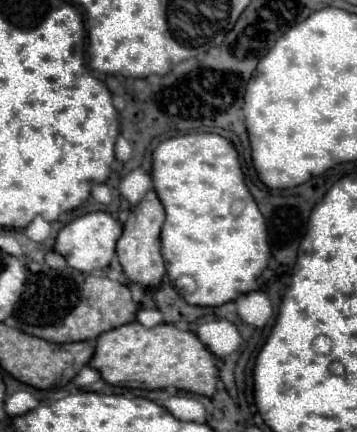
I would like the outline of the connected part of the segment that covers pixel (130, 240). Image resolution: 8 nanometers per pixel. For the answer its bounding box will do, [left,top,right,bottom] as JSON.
[116,191,164,289]

